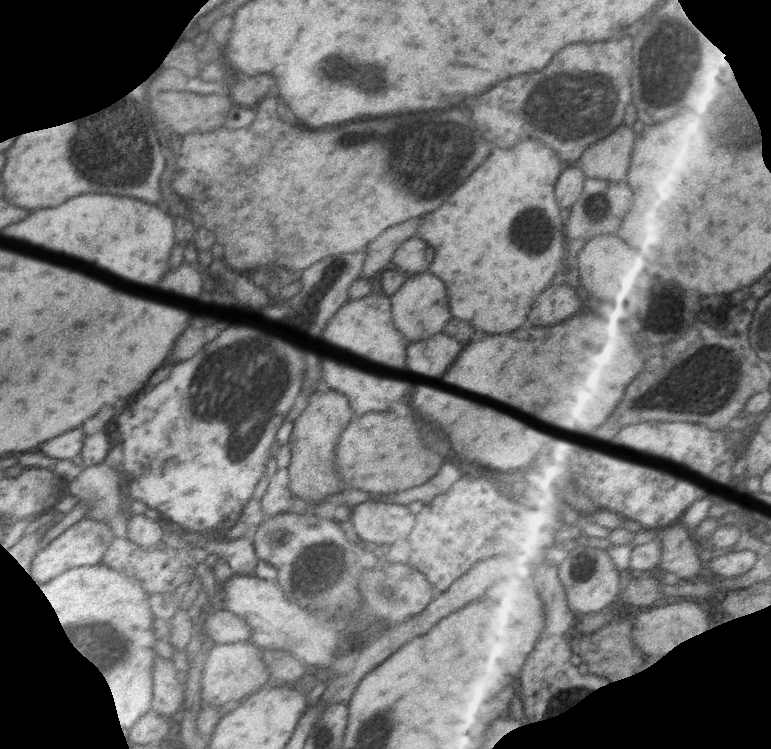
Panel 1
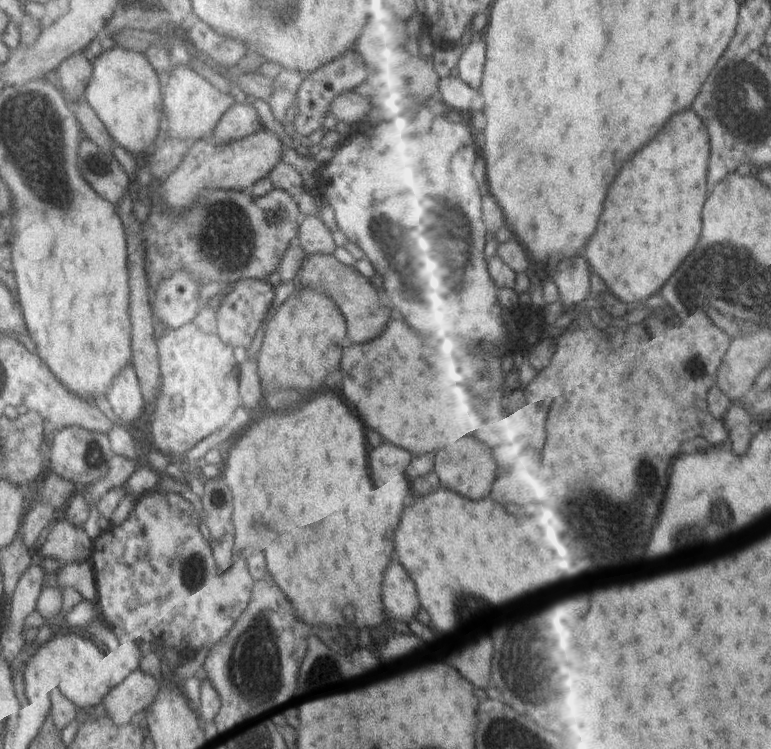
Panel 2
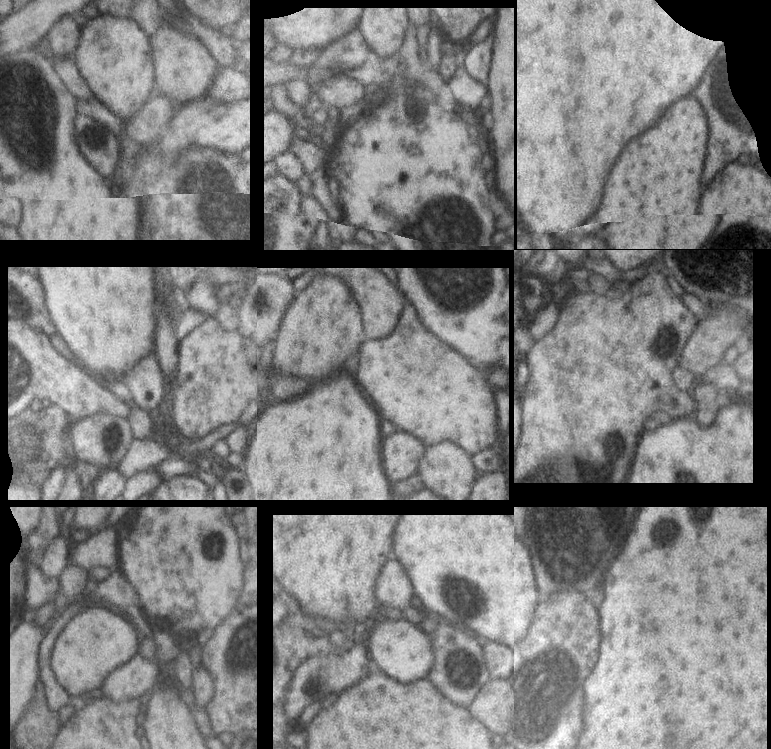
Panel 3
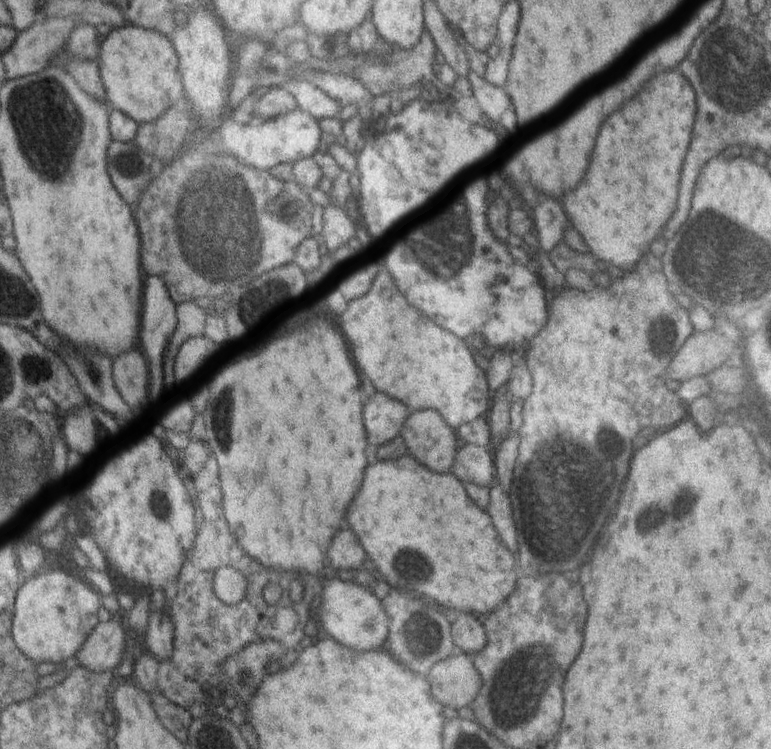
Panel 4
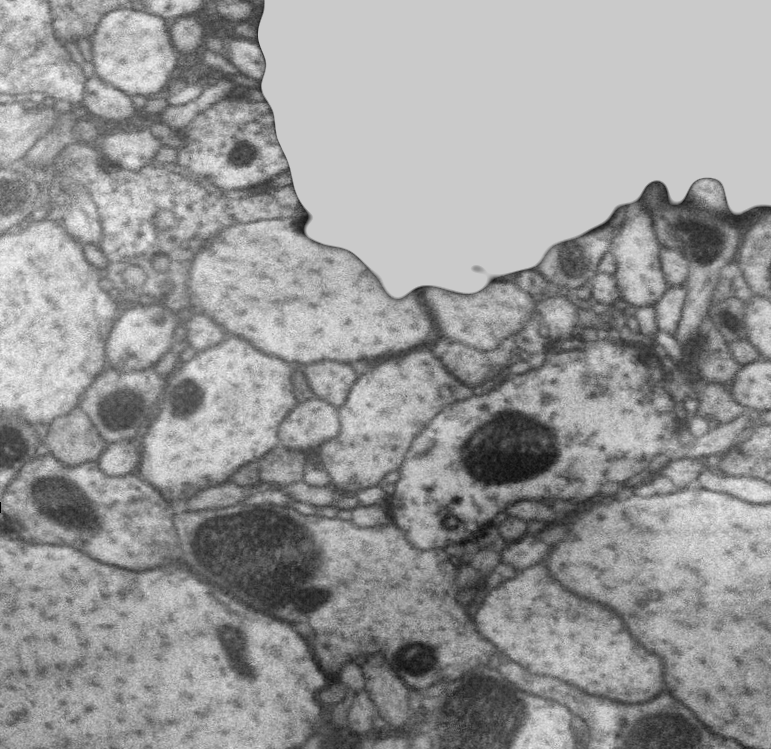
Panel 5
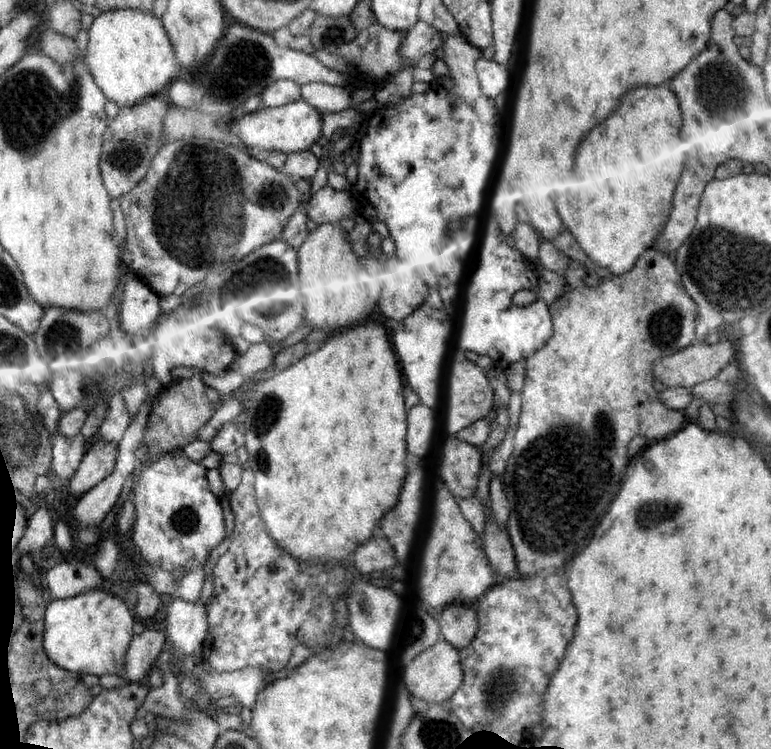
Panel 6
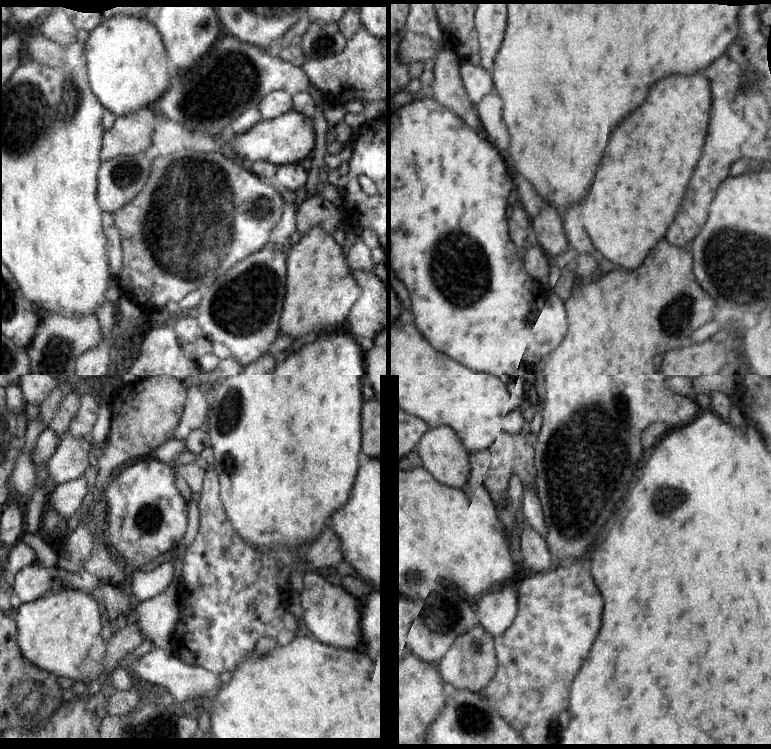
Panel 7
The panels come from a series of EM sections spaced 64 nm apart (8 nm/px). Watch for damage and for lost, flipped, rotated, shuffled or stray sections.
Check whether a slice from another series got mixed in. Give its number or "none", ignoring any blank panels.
none

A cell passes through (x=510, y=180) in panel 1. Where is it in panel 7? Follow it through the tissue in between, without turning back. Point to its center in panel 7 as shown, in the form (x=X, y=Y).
(x=421, y=538)

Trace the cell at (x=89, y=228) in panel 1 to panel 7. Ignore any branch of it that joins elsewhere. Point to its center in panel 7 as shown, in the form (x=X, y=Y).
(x=627, y=208)

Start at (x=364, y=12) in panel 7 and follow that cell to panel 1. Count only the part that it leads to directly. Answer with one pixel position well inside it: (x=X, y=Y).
(x=85, y=543)

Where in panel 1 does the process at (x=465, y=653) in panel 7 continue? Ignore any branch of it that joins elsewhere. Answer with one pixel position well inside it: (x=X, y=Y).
(x=609, y=156)

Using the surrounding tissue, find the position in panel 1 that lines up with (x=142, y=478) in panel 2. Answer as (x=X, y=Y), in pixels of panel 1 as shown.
(x=575, y=521)

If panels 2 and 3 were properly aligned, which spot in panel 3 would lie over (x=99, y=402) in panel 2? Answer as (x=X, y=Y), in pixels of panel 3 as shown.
(x=126, y=394)

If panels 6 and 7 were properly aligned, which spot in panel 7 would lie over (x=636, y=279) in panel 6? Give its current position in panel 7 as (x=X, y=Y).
(x=650, y=275)

